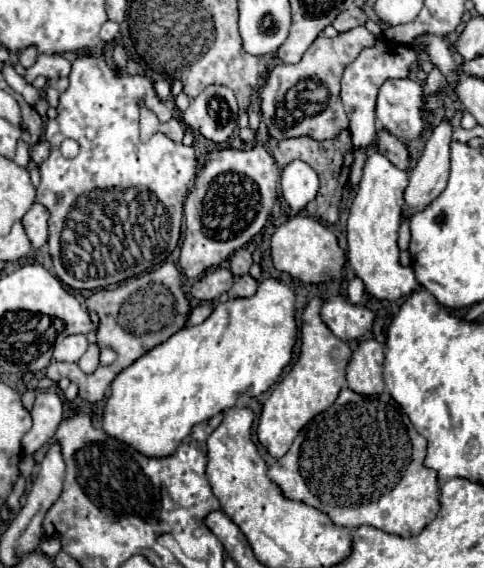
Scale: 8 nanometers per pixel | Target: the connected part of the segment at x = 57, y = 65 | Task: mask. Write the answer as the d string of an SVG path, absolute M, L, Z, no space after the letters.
M40 54L36 64L32 68L26 70L24 78L28 84L34 82L36 76L46 76L46 78L60 78L60 76L68 76L70 74L70 60L66 60L60 54Z

